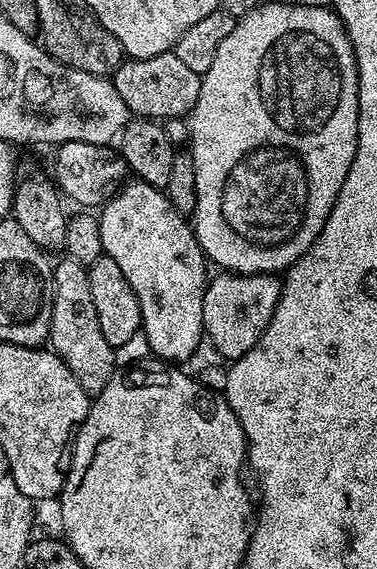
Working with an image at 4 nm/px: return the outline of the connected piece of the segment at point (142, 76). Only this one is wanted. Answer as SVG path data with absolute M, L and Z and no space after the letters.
M175 50L162 53L158 57L145 59L125 58L120 68L110 76L118 97L126 101L129 112L141 119L165 121L176 119L179 115L187 116L198 101L201 75L193 73L179 57Z

